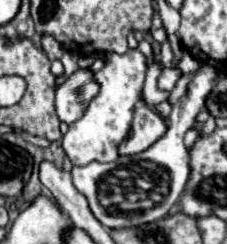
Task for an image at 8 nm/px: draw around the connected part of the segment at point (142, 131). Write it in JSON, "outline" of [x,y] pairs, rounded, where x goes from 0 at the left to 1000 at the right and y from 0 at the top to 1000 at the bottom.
{"outline":[[[630,414],[595,447],[577,545],[542,594],[524,594],[524,635],[604,635],[665,602],[718,545],[727,545],[727,496],[665,455]]]}

